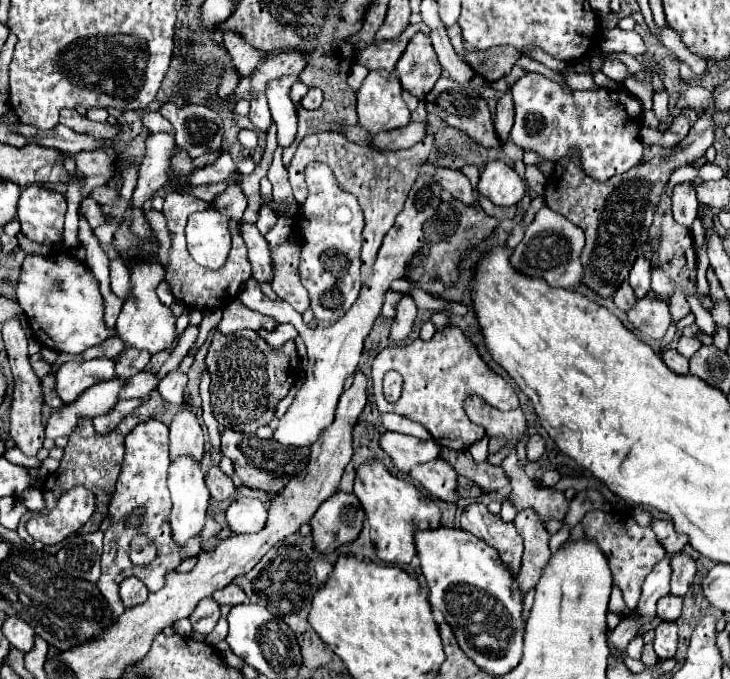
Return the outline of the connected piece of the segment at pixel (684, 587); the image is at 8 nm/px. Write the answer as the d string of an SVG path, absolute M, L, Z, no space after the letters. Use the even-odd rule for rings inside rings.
M675 554L671 556L671 594L673 596L685 596L689 590L689 584L695 578L695 560L689 558L687 554Z

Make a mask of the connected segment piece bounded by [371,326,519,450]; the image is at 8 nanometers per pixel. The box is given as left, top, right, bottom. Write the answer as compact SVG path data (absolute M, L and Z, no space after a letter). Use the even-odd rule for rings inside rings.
M447 326L445 330L435 332L435 336L427 342L419 338L403 348L393 346L381 350L373 362L371 378L379 412L395 412L409 420L421 422L431 432L437 444L451 450L467 450L473 442L485 436L485 430L473 424L463 412L463 400L467 398L467 394L477 394L493 408L503 412L519 408L519 400L513 386L483 362L475 344L457 326ZM387 370L397 370L403 376L405 384L401 398L395 404L383 406L381 382Z

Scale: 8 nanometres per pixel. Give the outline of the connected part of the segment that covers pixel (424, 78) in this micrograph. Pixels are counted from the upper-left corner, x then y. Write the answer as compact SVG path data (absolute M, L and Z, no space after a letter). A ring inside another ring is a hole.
M417 32L409 40L405 52L395 66L395 72L401 80L403 90L417 98L423 98L435 86L441 76L441 64L427 34Z

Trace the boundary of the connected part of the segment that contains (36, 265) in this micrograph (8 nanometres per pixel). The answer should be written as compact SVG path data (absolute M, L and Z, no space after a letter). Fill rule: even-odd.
M61 250L49 258L27 254L21 264L17 302L31 324L35 340L55 352L81 354L83 350L115 336L115 330L107 328L103 320L105 308L97 278L85 264L75 264L71 250Z

